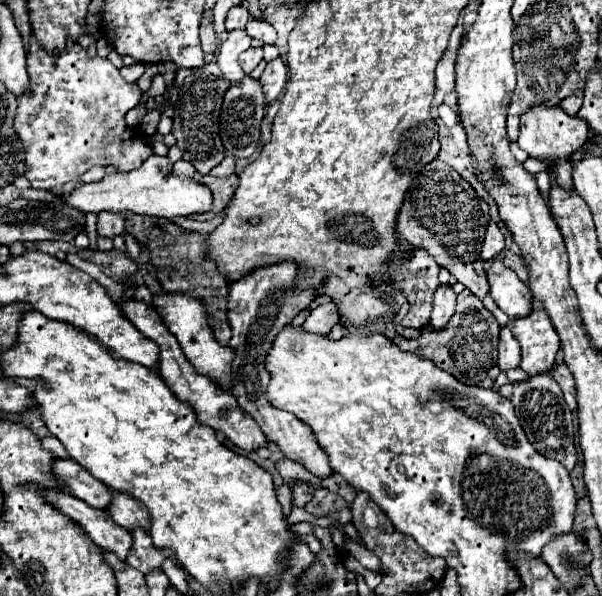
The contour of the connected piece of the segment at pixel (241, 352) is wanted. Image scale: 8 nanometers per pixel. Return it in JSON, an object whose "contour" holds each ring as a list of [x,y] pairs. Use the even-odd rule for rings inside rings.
{"contour":[[[283,262],[269,268],[259,268],[229,284],[229,324],[233,330],[229,348],[233,348],[235,354],[231,362],[231,382],[233,396],[237,398],[239,406],[247,414],[251,414],[251,418],[259,424],[267,440],[273,440],[281,448],[281,452],[285,452],[287,458],[301,462],[315,476],[325,478],[331,474],[331,466],[327,462],[327,454],[319,448],[313,432],[291,412],[273,408],[265,398],[269,384],[269,372],[265,368],[267,352],[273,346],[277,334],[287,326],[287,322],[291,322],[315,298],[315,294],[309,290],[297,292],[293,288],[297,268],[299,266],[295,262]]]}

